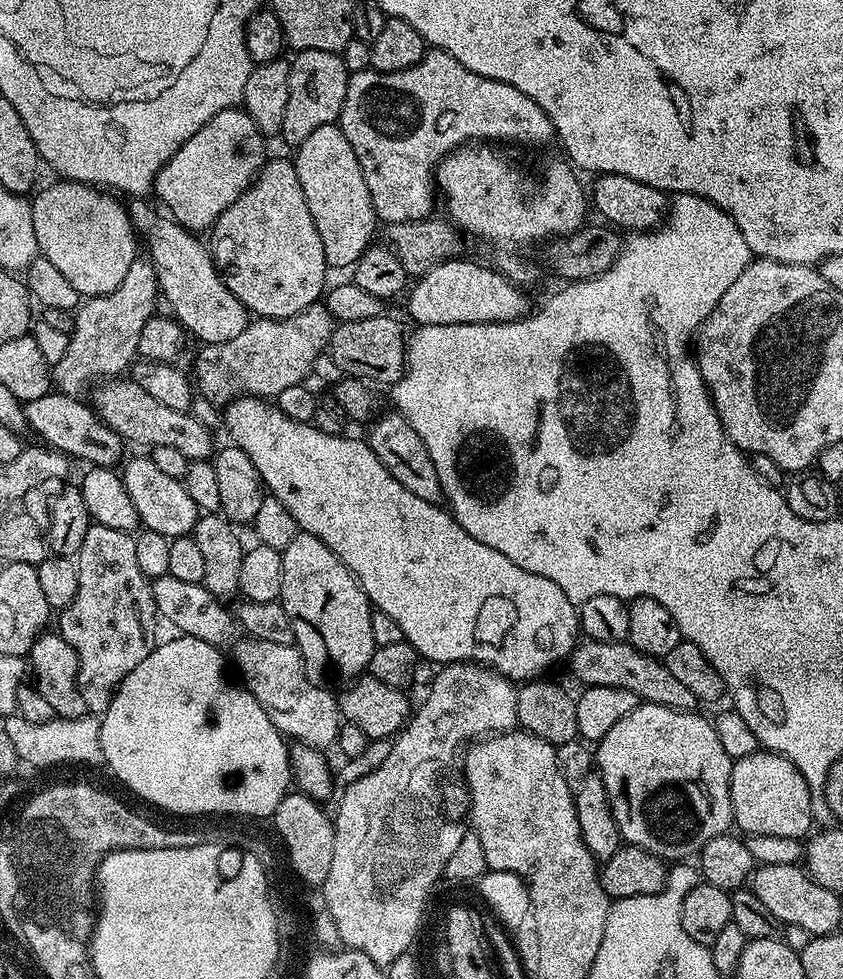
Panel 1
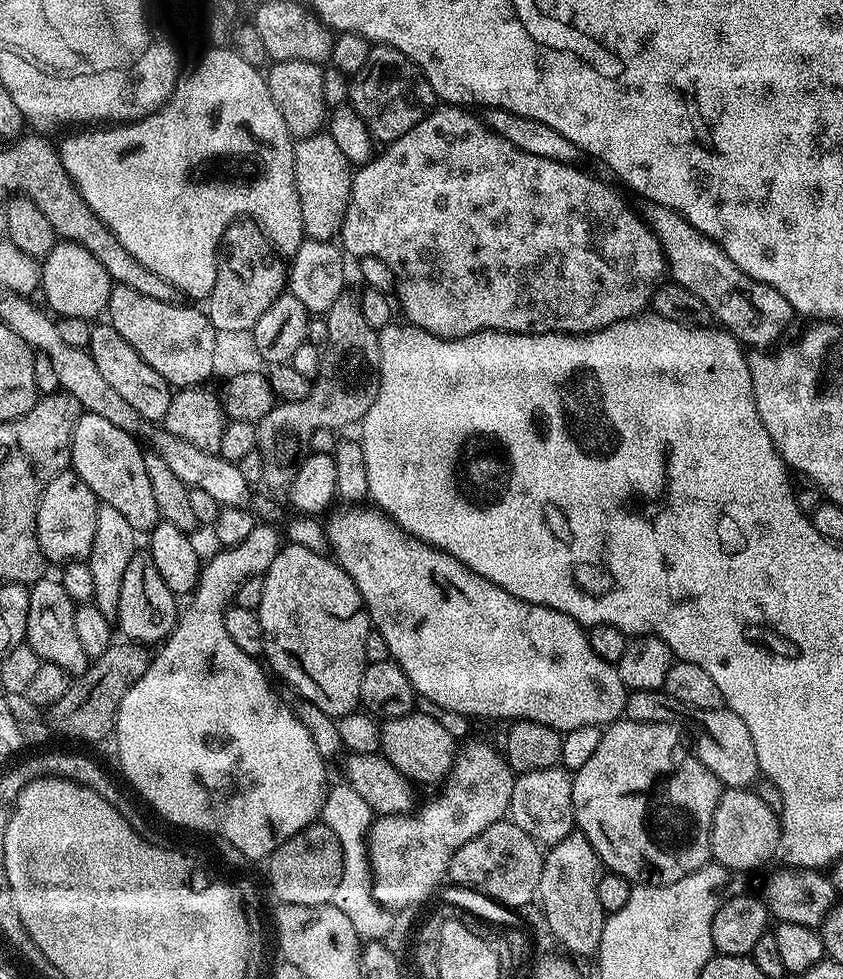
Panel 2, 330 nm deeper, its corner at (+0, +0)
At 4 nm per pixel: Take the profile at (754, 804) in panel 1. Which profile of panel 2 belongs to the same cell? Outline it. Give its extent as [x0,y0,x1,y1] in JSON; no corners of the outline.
[711,788,780,872]

